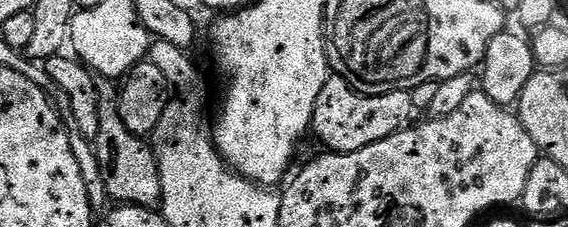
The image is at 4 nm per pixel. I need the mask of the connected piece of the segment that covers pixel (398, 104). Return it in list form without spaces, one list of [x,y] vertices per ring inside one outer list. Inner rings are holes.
[[[331,76],[323,84],[323,92],[315,100],[312,133],[322,142],[326,151],[335,154],[359,152],[379,140],[387,140],[398,130],[410,125],[409,117],[415,114],[412,93],[408,90],[392,90],[386,94],[360,94],[352,90],[347,80]]]

